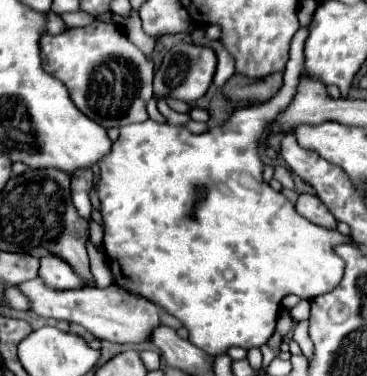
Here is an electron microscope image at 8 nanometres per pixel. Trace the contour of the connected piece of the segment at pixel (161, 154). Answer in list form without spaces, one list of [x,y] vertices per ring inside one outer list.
[[[300,28],[294,38],[292,38],[292,46],[290,46],[290,60],[286,64],[284,70],[284,86],[278,90],[278,94],[262,104],[256,106],[246,106],[246,108],[236,108],[234,114],[230,116],[230,120],[226,120],[222,126],[210,128],[204,134],[192,134],[186,128],[180,126],[168,126],[168,124],[158,124],[154,120],[146,120],[146,122],[138,122],[138,124],[128,124],[120,128],[120,138],[112,144],[112,152],[104,158],[104,162],[100,162],[100,182],[98,182],[98,198],[102,202],[102,220],[104,220],[104,252],[114,276],[114,284],[128,288],[160,306],[164,306],[172,316],[176,316],[182,326],[188,330],[188,340],[198,346],[200,350],[204,350],[210,356],[220,356],[224,354],[230,346],[240,346],[240,348],[260,348],[262,344],[266,344],[266,340],[272,336],[274,328],[276,328],[276,318],[280,312],[280,300],[286,294],[296,294],[304,300],[312,300],[320,294],[326,294],[332,290],[332,286],[336,286],[344,274],[344,262],[334,254],[334,246],[342,244],[342,242],[350,242],[348,236],[342,236],[336,230],[324,230],[322,226],[316,226],[312,222],[308,222],[306,218],[302,218],[294,206],[286,200],[284,194],[274,192],[264,180],[262,180],[262,162],[258,158],[256,152],[256,144],[258,138],[264,132],[264,126],[268,126],[272,122],[272,118],[278,114],[278,110],[282,110],[284,106],[288,106],[288,102],[292,100],[296,86],[298,86],[298,76],[304,70],[304,40],[308,36],[308,28]]]

